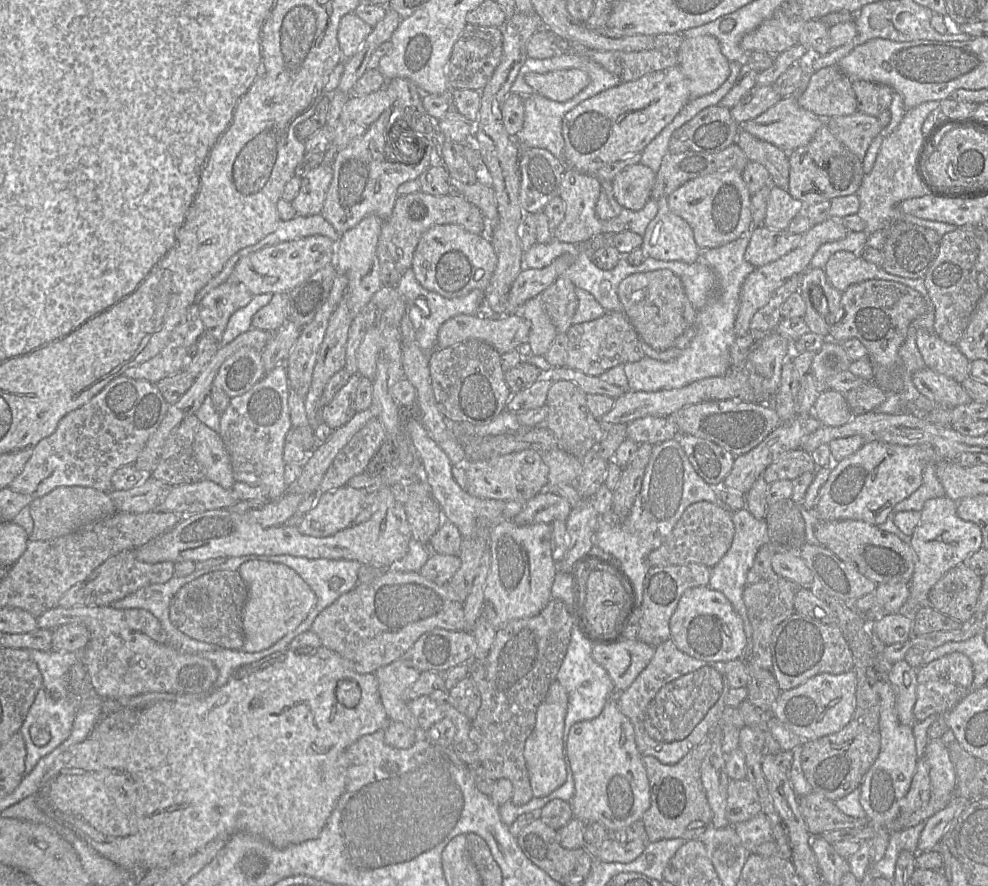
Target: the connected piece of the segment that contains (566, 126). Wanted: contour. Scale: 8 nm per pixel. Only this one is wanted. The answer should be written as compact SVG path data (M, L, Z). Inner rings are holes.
M679 66L622 82L584 100L562 121L565 142L562 160L565 167L595 176L599 169L609 163L642 153L688 101L688 81Z

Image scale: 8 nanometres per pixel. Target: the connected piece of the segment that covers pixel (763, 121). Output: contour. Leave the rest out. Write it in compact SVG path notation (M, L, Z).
M810 57L801 58L798 62L802 68L802 78L794 94L782 98L759 116L740 125L742 130L747 131L755 138L769 142L787 153L808 144L816 131L825 124L825 119L802 108L797 102L798 95L807 88L810 77L814 72L810 67Z

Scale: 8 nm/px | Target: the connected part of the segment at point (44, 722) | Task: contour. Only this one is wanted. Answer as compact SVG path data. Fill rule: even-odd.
M25 650L27 650L38 666L42 675L42 687L38 691L19 730L26 748L24 776L28 775L34 769L41 758L50 754L68 739L78 710L78 699L72 694L68 685L69 670L78 659L76 653L55 650ZM45 730L47 730L47 734ZM37 734L43 735L44 738L38 741L38 738L35 738Z

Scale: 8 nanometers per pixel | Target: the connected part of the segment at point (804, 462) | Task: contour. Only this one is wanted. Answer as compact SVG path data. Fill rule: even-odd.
M799 448L783 453L769 465L762 477L769 485L778 480L791 480L805 472L816 473L817 467L811 453Z

